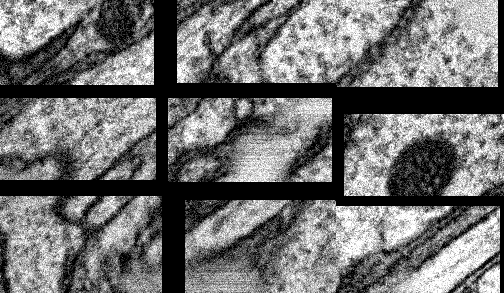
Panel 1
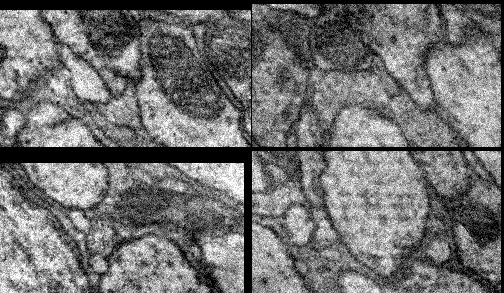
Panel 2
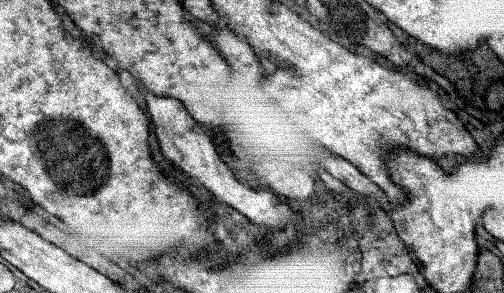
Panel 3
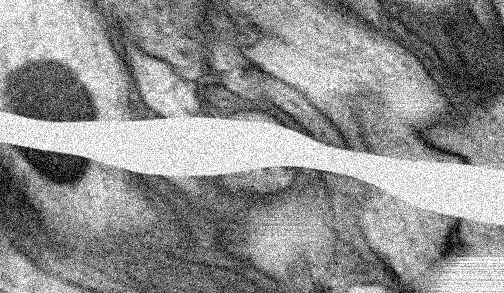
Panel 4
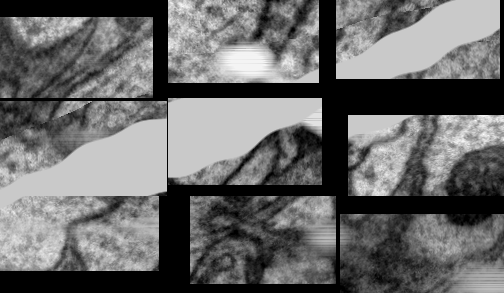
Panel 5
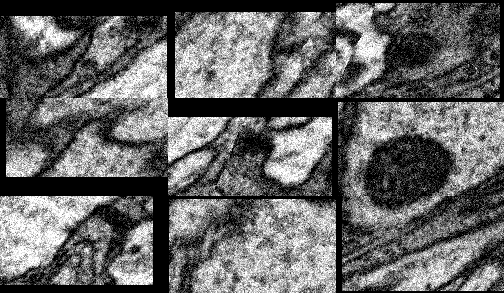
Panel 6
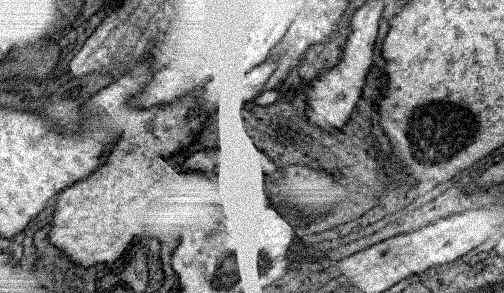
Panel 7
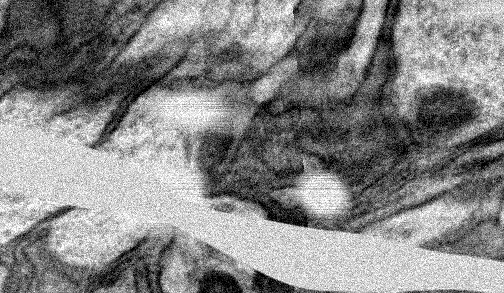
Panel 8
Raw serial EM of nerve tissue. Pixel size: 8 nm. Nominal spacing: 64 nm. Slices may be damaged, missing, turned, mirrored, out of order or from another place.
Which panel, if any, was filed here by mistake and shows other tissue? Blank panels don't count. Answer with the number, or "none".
2

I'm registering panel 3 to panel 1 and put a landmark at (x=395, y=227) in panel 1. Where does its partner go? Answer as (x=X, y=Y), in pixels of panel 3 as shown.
(x=90, y=220)

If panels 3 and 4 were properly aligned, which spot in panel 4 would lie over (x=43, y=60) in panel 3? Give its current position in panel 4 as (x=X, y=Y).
(x=32, y=3)

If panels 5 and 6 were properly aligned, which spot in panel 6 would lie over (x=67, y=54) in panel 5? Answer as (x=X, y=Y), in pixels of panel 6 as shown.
(x=58, y=77)

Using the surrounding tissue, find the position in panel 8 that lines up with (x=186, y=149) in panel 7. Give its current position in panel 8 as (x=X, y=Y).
(x=217, y=169)

